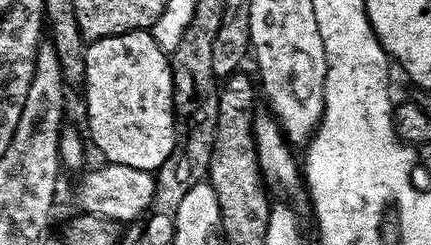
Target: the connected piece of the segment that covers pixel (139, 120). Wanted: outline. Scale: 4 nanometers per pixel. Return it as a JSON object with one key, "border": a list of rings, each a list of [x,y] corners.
{"border":[[[151,31],[123,32],[91,41],[84,53],[84,84],[88,88],[88,132],[103,159],[110,164],[134,166],[134,170],[155,173],[170,158],[176,141],[176,115],[172,113],[172,65]]]}

